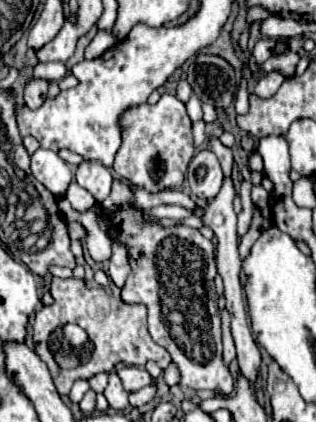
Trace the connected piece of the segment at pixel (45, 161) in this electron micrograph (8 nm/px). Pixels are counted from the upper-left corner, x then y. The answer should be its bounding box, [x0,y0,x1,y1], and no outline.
[31,149,73,199]

